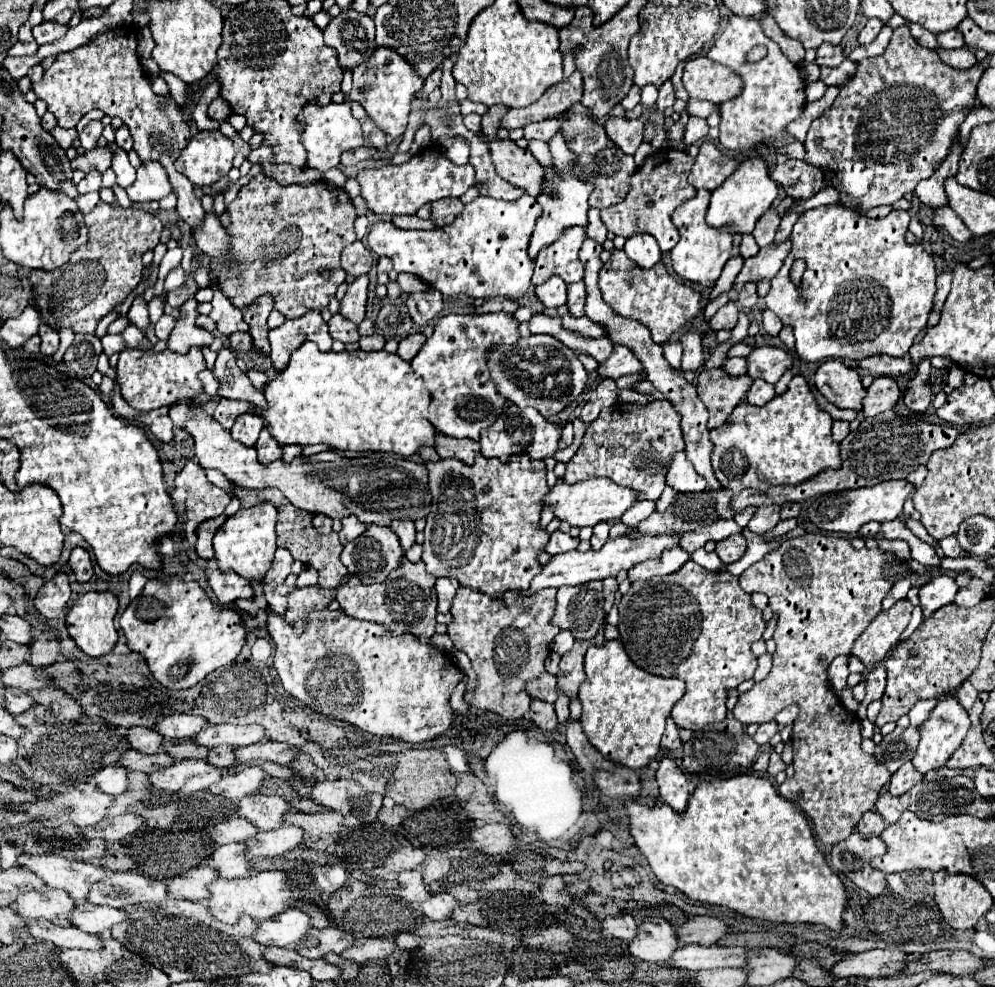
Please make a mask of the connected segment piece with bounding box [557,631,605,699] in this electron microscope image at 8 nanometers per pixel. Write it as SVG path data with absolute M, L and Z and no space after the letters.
M599 631L597 637L591 641L575 641L573 649L561 657L559 673L557 673L557 693L567 695L569 699L573 699L577 695L579 685L585 681L585 671L583 671L585 651L591 645L601 645L603 641L605 641L603 631Z

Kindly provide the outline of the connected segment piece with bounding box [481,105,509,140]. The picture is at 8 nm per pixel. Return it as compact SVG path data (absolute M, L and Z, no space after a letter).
M494 105L482 116L481 128L488 140L496 138L501 119L508 110L504 105Z

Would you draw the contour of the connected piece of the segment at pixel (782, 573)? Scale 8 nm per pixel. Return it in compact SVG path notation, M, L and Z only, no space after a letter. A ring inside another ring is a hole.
M807 533L807 535L803 535L803 537L789 539L789 541L781 543L779 549L767 553L761 561L753 563L753 565L751 565L747 571L743 571L741 577L739 577L741 589L743 589L745 593L749 593L749 595L755 593L755 591L765 593L765 595L769 597L769 607L771 607L773 611L777 611L779 617L777 617L777 629L775 629L775 635L773 635L773 639L777 641L777 649L775 649L775 653L773 653L773 669L771 669L771 673L769 673L763 681L755 683L751 691L747 691L747 693L743 693L743 695L739 697L739 703L735 705L735 719L741 721L741 723L745 723L745 725L749 725L751 721L773 721L775 715L777 715L781 709L785 709L787 705L797 703L797 705L801 707L799 717L793 721L793 733L791 733L795 775L789 777L789 779L785 779L785 781L779 785L779 795L785 797L787 801L799 805L799 807L805 811L805 815L813 819L813 829L815 829L815 833L817 833L817 837L821 839L823 845L837 845L839 841L847 839L847 837L855 831L855 825L859 823L861 815L863 815L865 811L871 811L871 809L875 807L875 801L879 799L879 793L883 791L883 787L885 787L885 785L889 783L889 779L891 779L891 773L889 773L889 769L887 769L883 763L879 763L879 761L873 759L871 755L863 753L863 749L861 749L861 741L863 741L863 737L861 737L861 721L859 721L857 715L845 711L841 699L833 693L833 687L831 687L829 677L827 677L827 669L829 669L831 661L833 661L837 655L849 655L849 653L851 653L853 641L867 629L867 625L869 625L869 623L875 619L875 615L881 611L881 601L883 601L883 597L889 593L889 589L893 587L893 585L885 579L885 573L883 573L883 567L881 567L881 555L883 555L881 549L867 549L867 547L863 547L863 549L859 549L859 551L853 549L853 545L849 543L849 539L845 539L845 537L833 537L833 535L823 535L823 533Z

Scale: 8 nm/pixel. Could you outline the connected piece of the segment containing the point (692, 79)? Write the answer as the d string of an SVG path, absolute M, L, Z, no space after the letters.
M695 57L687 61L683 85L691 99L707 99L717 107L735 99L743 89L743 81L735 71L711 61L709 57Z

